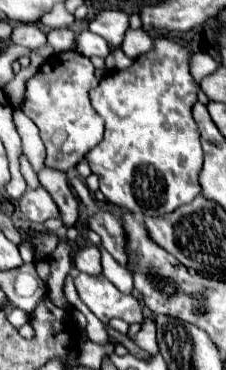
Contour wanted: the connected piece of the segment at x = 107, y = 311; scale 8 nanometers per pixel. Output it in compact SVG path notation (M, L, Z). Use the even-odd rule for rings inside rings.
M81 272L75 278L75 288L79 298L103 324L109 324L111 318L121 318L129 325L142 323L143 312L137 298L119 292L103 274L93 278Z

